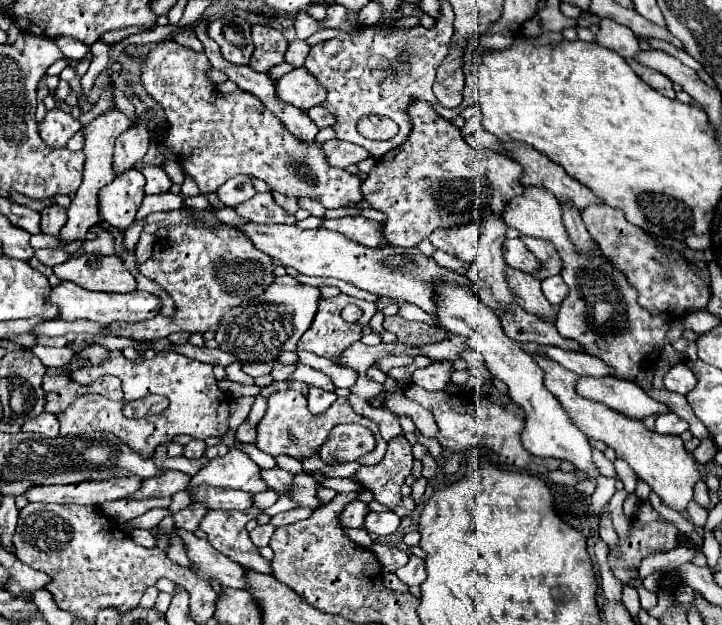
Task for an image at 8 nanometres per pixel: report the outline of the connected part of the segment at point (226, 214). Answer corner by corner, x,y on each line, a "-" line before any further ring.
209,206
211,208
211,212
219,218
219,220
223,220
223,222
229,222
229,224
247,224
243,218
239,218
237,214
235,214
235,210
233,208
213,208
213,206

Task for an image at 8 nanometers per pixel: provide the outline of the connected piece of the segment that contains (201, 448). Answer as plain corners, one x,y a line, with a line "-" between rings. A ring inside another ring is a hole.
192,440
185,446
183,455
188,459
199,459
204,455
205,450
206,444
203,440

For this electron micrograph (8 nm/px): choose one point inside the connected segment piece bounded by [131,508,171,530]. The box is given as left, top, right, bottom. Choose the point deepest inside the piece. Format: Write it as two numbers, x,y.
153,517

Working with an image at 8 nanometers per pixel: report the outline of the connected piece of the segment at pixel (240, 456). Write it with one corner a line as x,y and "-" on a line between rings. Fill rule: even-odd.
239,444
229,448
223,458
213,458
197,476
193,476
189,492
201,484
245,490
249,494
269,490
261,478
261,468
241,450

